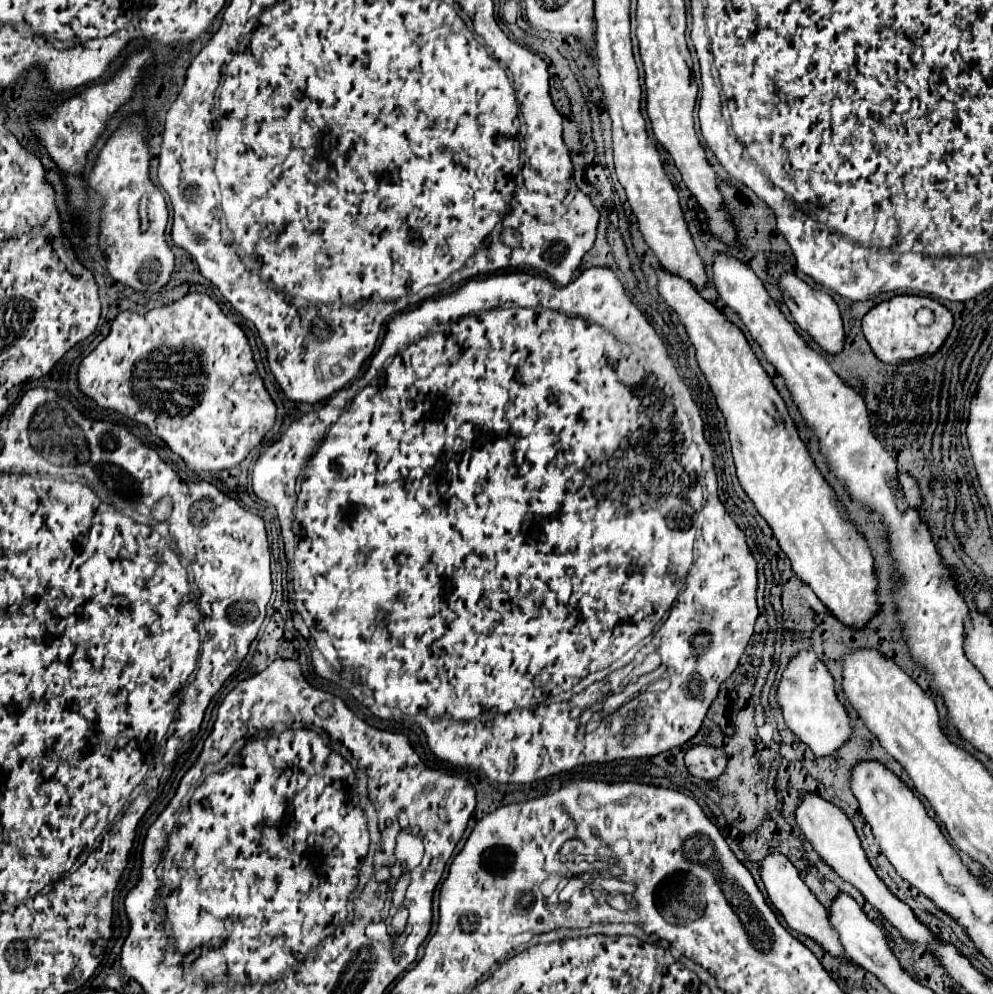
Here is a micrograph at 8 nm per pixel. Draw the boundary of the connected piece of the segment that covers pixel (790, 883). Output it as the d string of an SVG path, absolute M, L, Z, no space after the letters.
M775 853L775 855L769 855L763 865L761 865L761 879L765 883L765 889L769 893L769 899L771 903L781 911L785 923L813 939L815 943L819 943L831 957L835 959L841 959L841 961L851 961L847 957L847 953L843 951L843 945L839 943L839 935L835 935L835 927L831 927L831 921L829 921L829 915L827 915L827 909L817 901L817 897L809 891L809 887L803 883L803 879L799 877L797 869L791 865L791 861L787 861L787 857L783 857L781 853Z

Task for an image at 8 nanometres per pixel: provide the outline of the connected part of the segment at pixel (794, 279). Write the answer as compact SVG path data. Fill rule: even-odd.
M785 273L779 281L779 289L783 293L783 301L789 307L795 323L827 353L827 355L839 355L845 345L845 329L841 321L841 313L837 303L819 289L809 287L805 281L801 281L795 273Z

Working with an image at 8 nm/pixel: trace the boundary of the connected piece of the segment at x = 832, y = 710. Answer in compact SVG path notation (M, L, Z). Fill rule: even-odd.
M801 651L789 661L777 693L787 727L815 753L815 757L835 755L835 751L849 741L853 733L851 717L835 693L831 673L813 651Z

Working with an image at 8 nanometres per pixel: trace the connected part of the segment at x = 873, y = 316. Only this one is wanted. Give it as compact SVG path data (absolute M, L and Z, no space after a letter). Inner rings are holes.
M897 295L889 301L879 303L863 317L863 333L865 333L873 353L883 363L893 363L893 365L897 365L901 361L931 357L933 353L937 353L941 349L941 345L949 337L951 329L953 329L951 311L947 307L943 307L939 301L935 301L931 297L919 297L919 295ZM923 307L931 309L935 315L933 325L929 325L929 327L923 327L915 321L915 313Z

